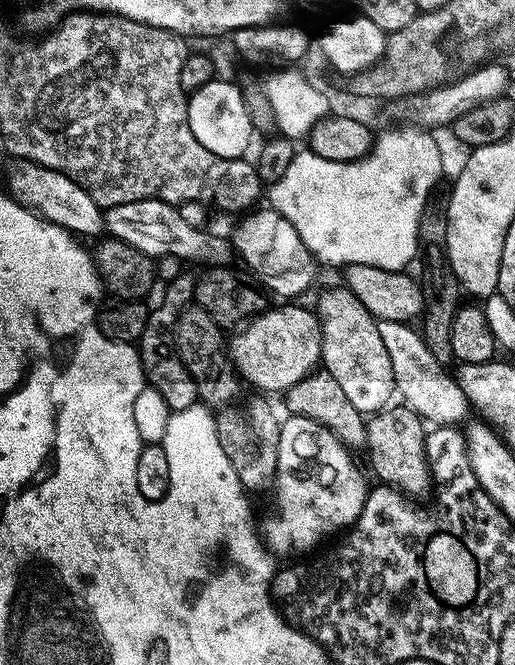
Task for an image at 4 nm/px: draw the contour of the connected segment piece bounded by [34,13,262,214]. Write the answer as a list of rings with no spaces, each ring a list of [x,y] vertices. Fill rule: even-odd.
[[[95,13],[92,18],[78,18],[78,20],[84,20],[84,22],[78,22],[78,24],[90,26],[90,28],[82,28],[80,30],[80,36],[88,38],[86,46],[88,44],[92,46],[86,52],[90,58],[86,62],[82,62],[84,66],[82,66],[82,78],[80,78],[80,92],[60,92],[58,102],[53,105],[53,114],[49,119],[49,122],[52,119],[50,122],[51,129],[49,132],[47,129],[41,133],[34,147],[35,152],[38,154],[38,164],[43,168],[66,174],[75,184],[82,186],[82,190],[86,190],[86,194],[90,194],[90,198],[94,198],[94,202],[102,210],[107,210],[114,206],[122,206],[126,202],[161,200],[167,204],[175,204],[177,206],[212,203],[214,207],[221,208],[224,212],[247,213],[256,204],[254,203],[255,200],[259,196],[261,199],[262,196],[262,181],[260,175],[256,173],[255,163],[248,158],[227,160],[226,158],[218,158],[218,154],[210,154],[210,150],[206,150],[206,146],[202,146],[202,142],[198,142],[198,138],[194,138],[194,134],[190,130],[190,122],[188,121],[189,93],[184,90],[180,81],[183,63],[186,62],[190,53],[190,48],[184,45],[185,37],[165,28],[143,24],[136,19],[126,18],[116,13]]]

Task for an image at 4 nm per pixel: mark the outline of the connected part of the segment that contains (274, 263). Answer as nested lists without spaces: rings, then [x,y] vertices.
[[[271,207],[264,208],[255,209],[239,219],[241,221],[232,234],[234,248],[246,268],[253,275],[258,274],[256,276],[264,286],[266,284],[276,295],[284,297],[284,300],[298,298],[296,296],[304,293],[314,280],[317,268],[315,257],[285,216]]]

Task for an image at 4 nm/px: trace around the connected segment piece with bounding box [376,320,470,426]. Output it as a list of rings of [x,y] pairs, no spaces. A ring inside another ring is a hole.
[[[377,320],[376,326],[382,346],[386,348],[386,354],[390,354],[399,399],[425,422],[433,420],[432,424],[436,426],[449,425],[451,420],[458,422],[470,408],[469,398],[460,388],[460,383],[451,375],[448,377],[443,365],[436,361],[434,354],[430,354],[423,335],[417,329],[415,332],[411,323],[402,320]],[[451,410],[454,419],[450,418]]]

